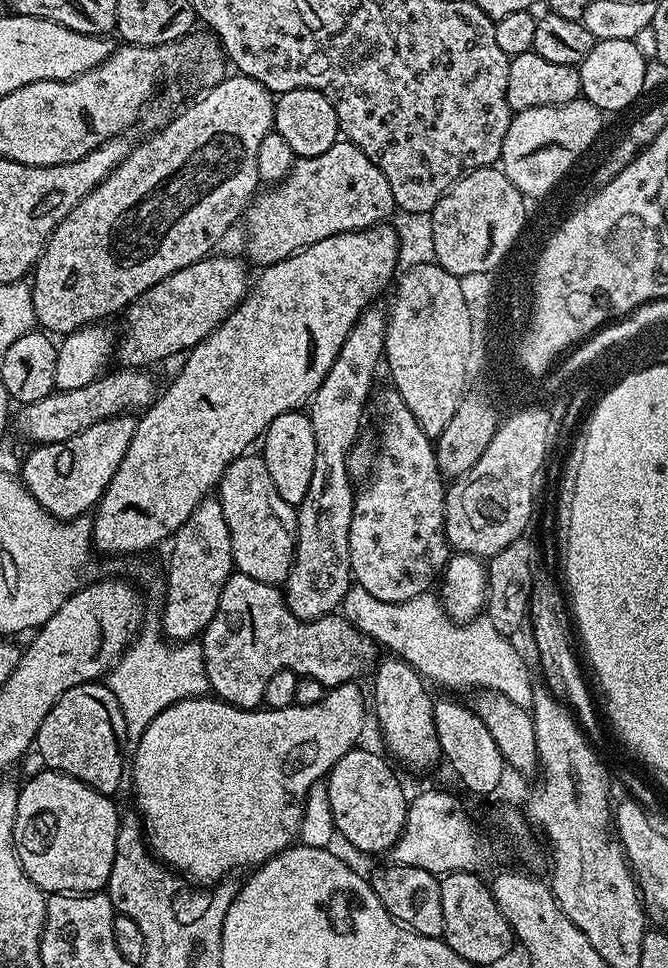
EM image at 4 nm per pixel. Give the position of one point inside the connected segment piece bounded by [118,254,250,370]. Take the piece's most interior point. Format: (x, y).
(177, 313)

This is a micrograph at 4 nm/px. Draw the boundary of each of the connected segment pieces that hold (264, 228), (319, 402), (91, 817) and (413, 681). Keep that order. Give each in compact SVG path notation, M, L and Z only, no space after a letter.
M338 142L326 154L297 159L285 180L264 191L253 199L246 212L252 231L248 236L248 252L260 266L287 260L327 236L379 225L394 212L392 187L386 174L351 142Z
M368 310L361 315L340 347L326 378L310 401L314 426L314 475L306 498L296 508L296 554L282 591L288 608L300 620L331 616L343 605L354 581L350 566L350 522L356 496L348 472L348 456L362 435L360 423L372 392L376 363L384 356L385 313Z
M43 770L37 776L29 778L20 788L18 798L18 814L14 822L14 842L16 843L16 858L24 867L24 872L45 894L55 894L58 892L71 892L73 894L87 894L89 892L101 891L107 885L110 878L110 870L114 866L114 854L116 853L116 843L118 842L118 830L120 829L121 813L116 813L116 800L110 796L103 796L98 790L78 782L73 776L66 775L65 772L54 772Z
M399 658L381 659L375 665L376 720L388 748L408 768L432 768L441 759L440 743L434 722L433 697L428 697L425 677Z

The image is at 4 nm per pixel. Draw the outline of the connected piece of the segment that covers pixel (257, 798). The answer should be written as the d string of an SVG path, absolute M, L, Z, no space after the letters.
M356 682L337 684L316 704L295 703L291 704L289 708L265 707L263 710L249 710L247 708L235 708L233 704L225 704L224 701L219 698L211 698L212 700L208 700L209 698L193 698L190 700L179 700L177 704L172 704L166 710L162 710L158 714L158 718L154 718L154 722L150 722L150 726L146 726L146 730L140 735L139 740L135 741L134 748L136 748L136 753L134 753L133 756L130 756L130 784L132 780L133 786L136 787L137 810L135 809L135 811L142 817L144 839L149 849L151 849L157 857L164 856L160 857L162 858L163 863L167 865L169 869L175 870L177 873L183 874L185 877L193 876L196 880L216 880L212 882L220 882L223 881L220 879L222 879L227 872L232 872L235 868L248 868L247 870L255 869L257 866L265 864L272 856L277 856L280 852L285 852L288 848L293 847L293 845L297 843L300 835L300 823L304 817L304 804L308 798L308 791L317 787L317 785L327 777L328 773L331 772L334 765L338 762L338 758L342 758L361 743L360 735L364 732L364 696L360 693L358 685L359 683Z

